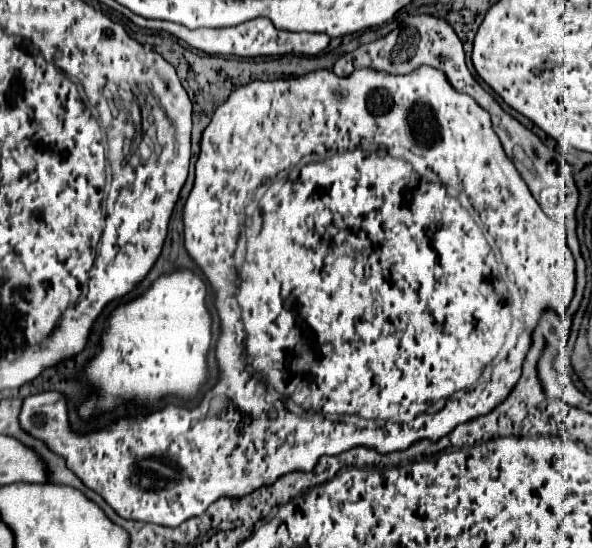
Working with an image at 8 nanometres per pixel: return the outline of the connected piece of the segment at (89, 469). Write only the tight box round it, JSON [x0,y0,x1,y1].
[19,66,575,528]

